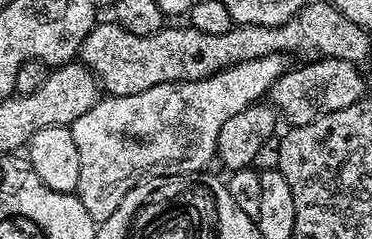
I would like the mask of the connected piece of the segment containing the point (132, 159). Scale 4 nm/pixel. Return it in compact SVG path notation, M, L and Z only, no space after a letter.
M269 53L260 59L248 59L230 65L199 81L160 83L160 87L148 87L148 91L140 91L140 95L106 95L99 99L92 111L84 111L84 115L80 115L80 119L69 126L72 139L76 139L76 151L80 151L80 183L76 195L80 203L88 207L88 215L92 215L95 223L106 221L108 215L120 207L122 200L135 192L134 184L138 180L141 182L151 177L171 177L181 173L201 174L201 169L210 160L215 160L220 127L232 115L261 102L269 94L270 88L287 73L286 61L283 54Z

